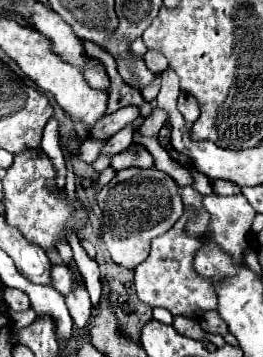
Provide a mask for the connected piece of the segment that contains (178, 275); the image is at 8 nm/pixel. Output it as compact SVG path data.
M191 209L185 211L185 215L177 221L177 225L173 225L173 229L157 237L151 245L151 253L147 261L135 267L135 291L137 291L137 297L153 309L163 307L171 311L171 315L199 319L203 317L205 311L215 309L217 297L215 297L215 291L211 289L211 283L205 283L203 277L199 277L193 271L193 255L195 255L195 249L199 249L201 241L197 237L189 237L183 231L189 213Z

